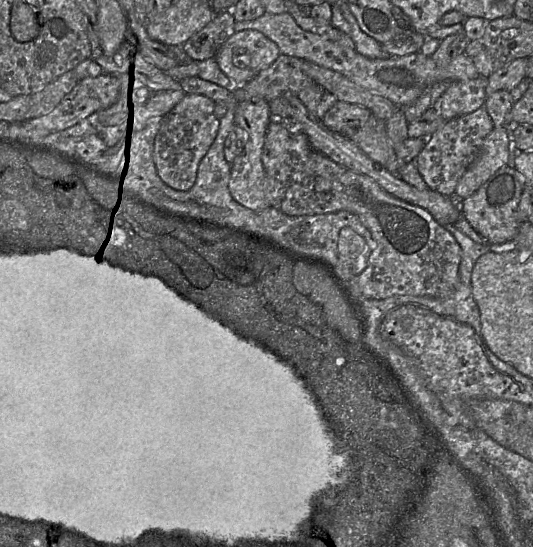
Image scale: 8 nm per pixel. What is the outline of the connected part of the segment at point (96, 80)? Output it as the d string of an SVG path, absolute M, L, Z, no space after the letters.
M107 74L84 78L61 100L52 112L38 118L19 122L29 121L29 125L43 125L51 129L63 129L68 122L79 121L107 107L109 105L109 86L115 82L117 82L117 77Z

